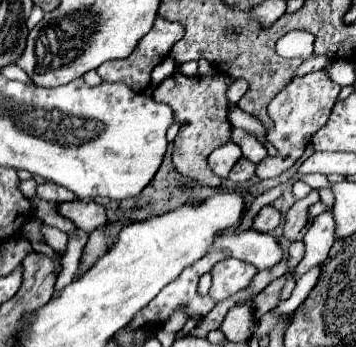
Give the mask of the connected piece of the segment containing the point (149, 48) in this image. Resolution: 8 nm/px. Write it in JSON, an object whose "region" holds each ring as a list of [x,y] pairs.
{"region":[[[157,16],[151,32],[141,38],[141,42],[139,42],[137,48],[131,52],[131,56],[127,56],[125,60],[105,62],[101,68],[97,68],[97,74],[99,74],[103,80],[107,80],[107,82],[125,82],[131,90],[143,92],[143,90],[149,86],[149,82],[151,82],[151,70],[153,70],[159,62],[163,62],[163,60],[167,58],[169,50],[173,48],[175,42],[179,42],[179,40],[183,38],[183,34],[185,34],[185,28],[183,28],[181,24],[169,22],[169,20],[163,20],[161,16]]]}

